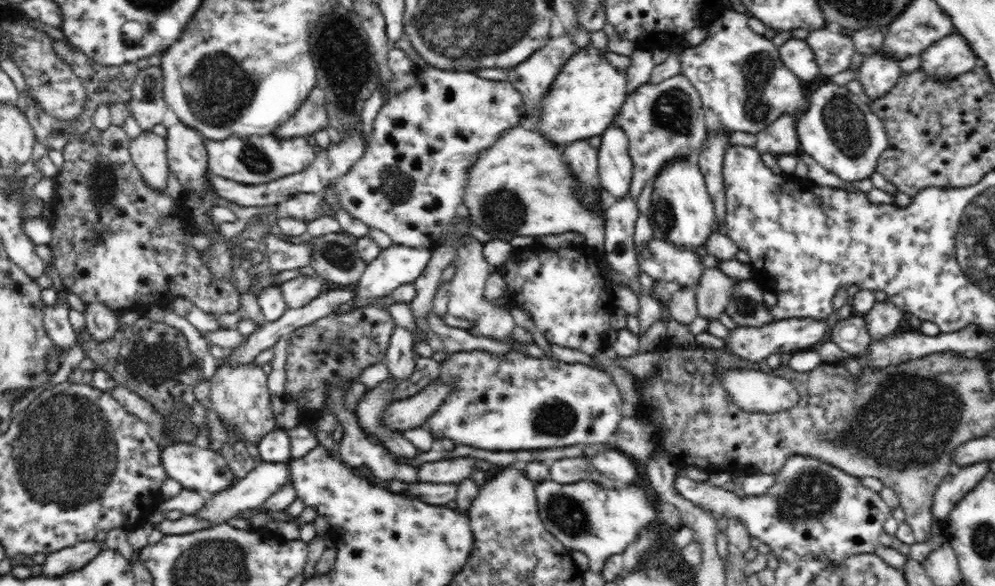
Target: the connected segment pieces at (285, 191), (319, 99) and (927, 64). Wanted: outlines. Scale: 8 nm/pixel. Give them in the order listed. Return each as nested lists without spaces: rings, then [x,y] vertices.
[[[360,129],[351,130],[349,135],[342,136],[342,141],[331,143],[329,147],[317,152],[314,162],[302,172],[283,176],[282,178],[267,182],[266,184],[242,184],[234,180],[225,179],[208,170],[211,190],[219,197],[235,202],[240,206],[268,206],[270,204],[281,206],[290,196],[300,193],[320,193],[328,187],[338,176],[346,174],[349,168],[358,160],[366,150],[367,142],[363,140]]]
[[[313,88],[308,98],[304,100],[304,108],[300,107],[284,124],[280,124],[272,136],[277,139],[293,139],[298,136],[313,135],[325,129],[328,125],[328,112],[326,111],[325,90]]]
[[[955,31],[931,44],[920,56],[920,69],[932,79],[951,79],[978,65],[979,58],[968,41]]]

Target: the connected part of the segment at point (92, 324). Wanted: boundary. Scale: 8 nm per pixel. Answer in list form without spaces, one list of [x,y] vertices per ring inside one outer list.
[[[96,301],[85,303],[84,312],[87,332],[95,342],[108,342],[117,332],[120,311],[112,310],[108,305]]]

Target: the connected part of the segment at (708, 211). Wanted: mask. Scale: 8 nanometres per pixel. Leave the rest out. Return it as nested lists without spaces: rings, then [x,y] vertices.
[[[686,158],[668,162],[654,176],[651,206],[647,212],[653,228],[653,238],[671,242],[682,248],[691,246],[693,250],[704,247],[708,236],[715,230],[715,204],[707,191],[704,175],[700,167],[688,165]]]

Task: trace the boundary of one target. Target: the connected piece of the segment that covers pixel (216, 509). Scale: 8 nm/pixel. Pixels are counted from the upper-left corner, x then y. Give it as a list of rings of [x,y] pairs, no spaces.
[[[264,462],[257,464],[256,468],[246,476],[246,478],[239,479],[234,486],[214,493],[209,496],[208,502],[204,504],[204,508],[200,508],[196,512],[196,517],[204,517],[208,519],[212,526],[219,524],[226,524],[227,520],[237,516],[243,510],[258,509],[267,498],[276,494],[282,487],[284,487],[291,478],[291,464],[290,462]]]

